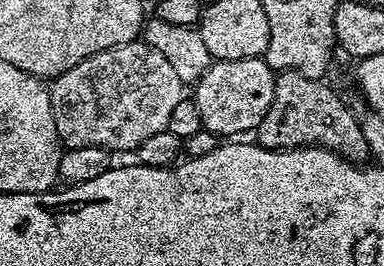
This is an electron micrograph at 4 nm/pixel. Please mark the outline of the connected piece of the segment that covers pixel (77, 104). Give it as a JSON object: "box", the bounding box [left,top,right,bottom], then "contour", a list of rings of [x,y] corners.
{"box":[50,42,185,153],"contour":[[[133,42],[102,50],[55,77],[50,84],[50,102],[56,133],[65,149],[89,144],[116,153],[134,150],[146,138],[165,131],[170,113],[185,92],[185,84],[158,50]]]}

